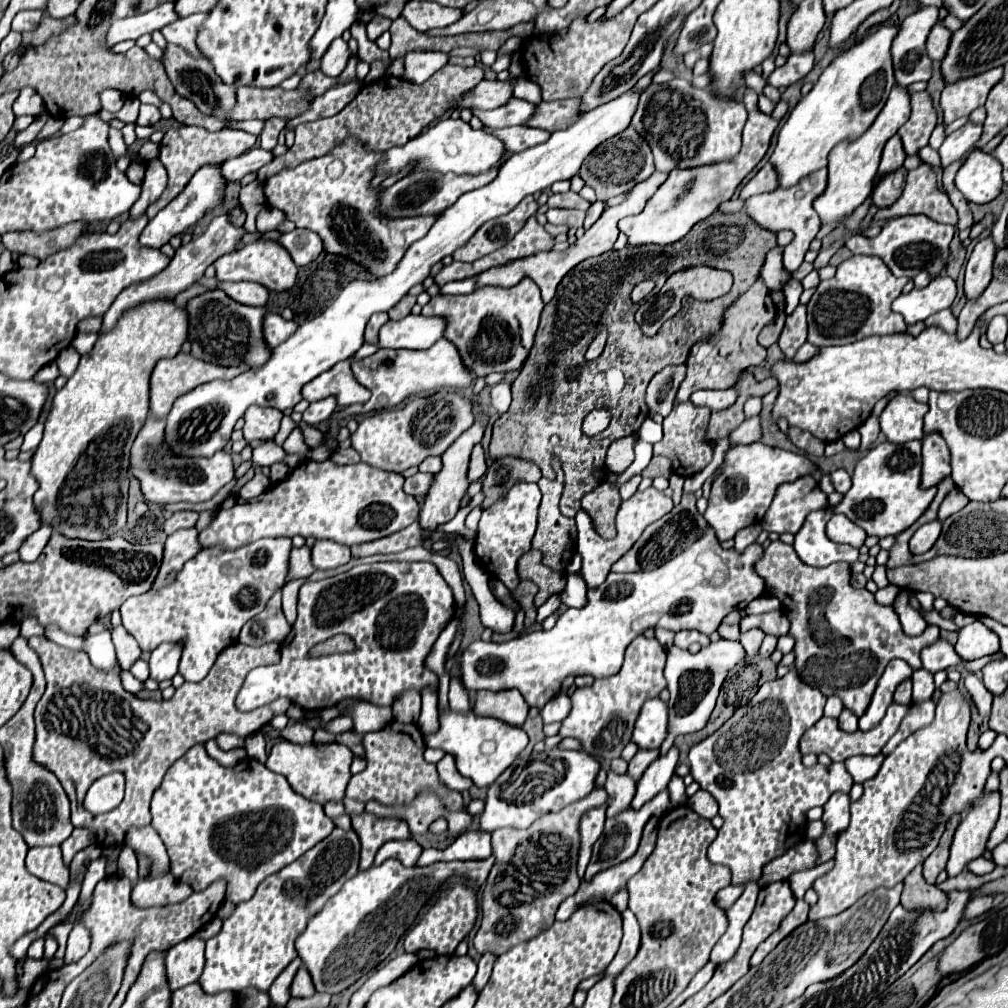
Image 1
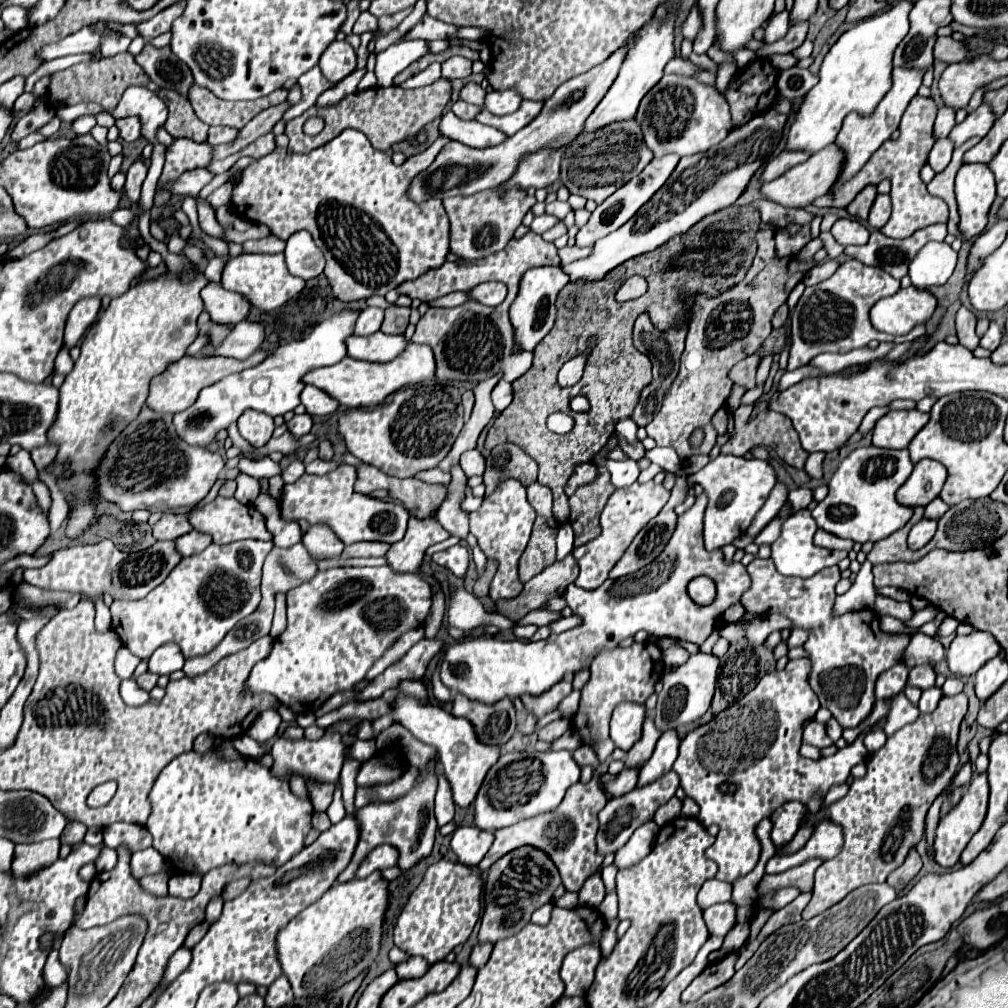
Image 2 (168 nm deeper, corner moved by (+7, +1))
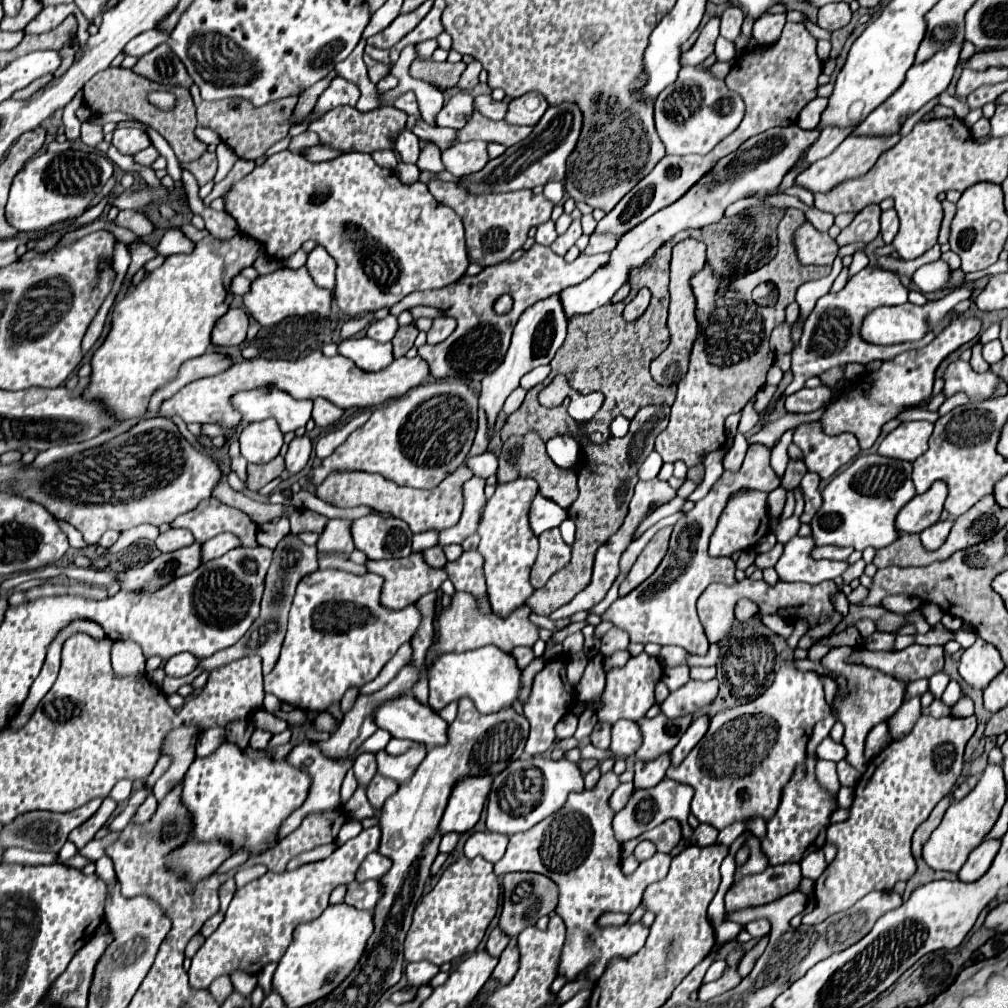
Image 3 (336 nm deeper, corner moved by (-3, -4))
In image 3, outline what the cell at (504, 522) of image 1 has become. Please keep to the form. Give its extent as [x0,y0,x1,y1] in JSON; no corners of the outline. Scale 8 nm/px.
[479,479,537,617]

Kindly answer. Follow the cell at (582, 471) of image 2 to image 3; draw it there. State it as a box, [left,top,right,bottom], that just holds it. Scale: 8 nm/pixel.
[497,431,578,509]

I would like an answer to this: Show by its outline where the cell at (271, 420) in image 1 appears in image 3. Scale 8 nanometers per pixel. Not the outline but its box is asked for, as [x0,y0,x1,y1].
[239,419,283,463]

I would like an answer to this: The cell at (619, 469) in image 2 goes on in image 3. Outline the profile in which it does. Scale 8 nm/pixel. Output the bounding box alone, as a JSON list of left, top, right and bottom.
[639,451,663,479]

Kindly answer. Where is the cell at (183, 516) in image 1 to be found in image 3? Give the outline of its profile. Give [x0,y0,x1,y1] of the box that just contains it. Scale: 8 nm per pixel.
[155,529,195,553]

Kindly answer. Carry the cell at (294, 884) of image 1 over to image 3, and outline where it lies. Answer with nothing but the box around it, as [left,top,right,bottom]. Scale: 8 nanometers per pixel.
[189,827,381,989]

